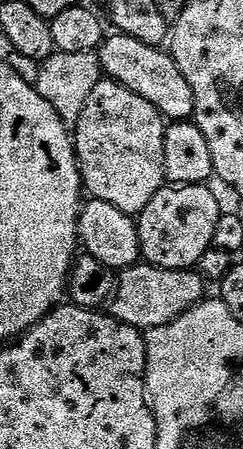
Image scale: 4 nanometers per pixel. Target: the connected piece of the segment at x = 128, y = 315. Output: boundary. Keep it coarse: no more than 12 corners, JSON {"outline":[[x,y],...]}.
{"outline":[[195,269],[119,271],[110,313],[141,332],[205,301]]}

